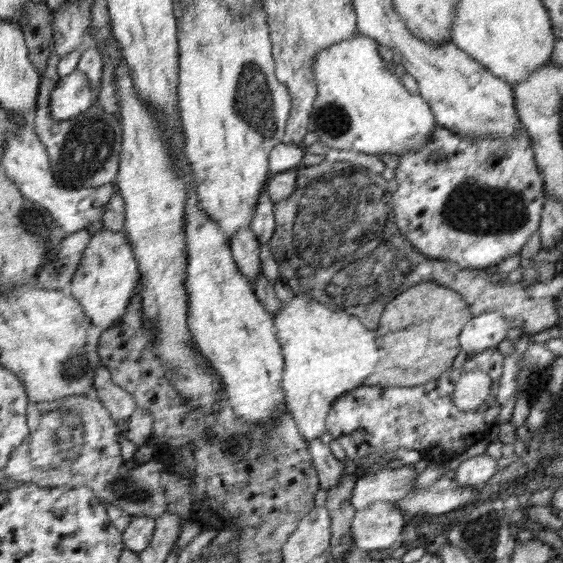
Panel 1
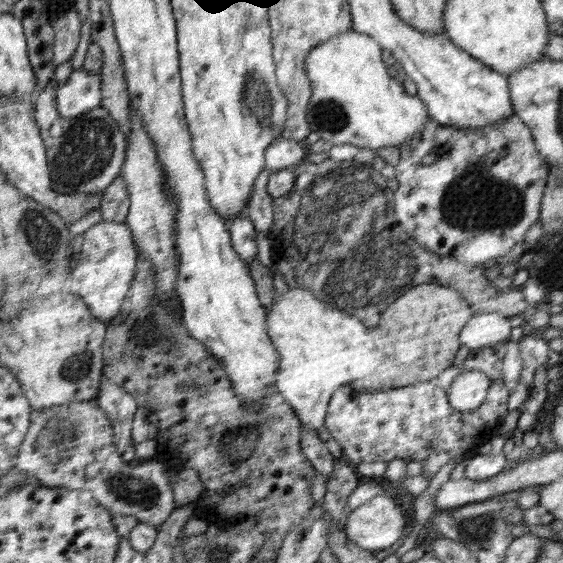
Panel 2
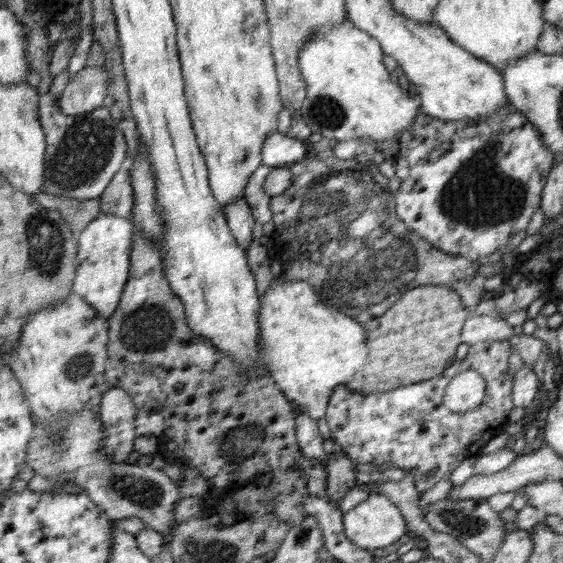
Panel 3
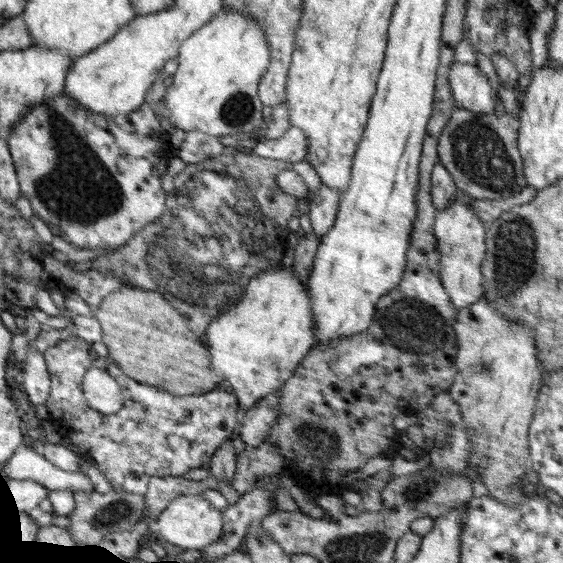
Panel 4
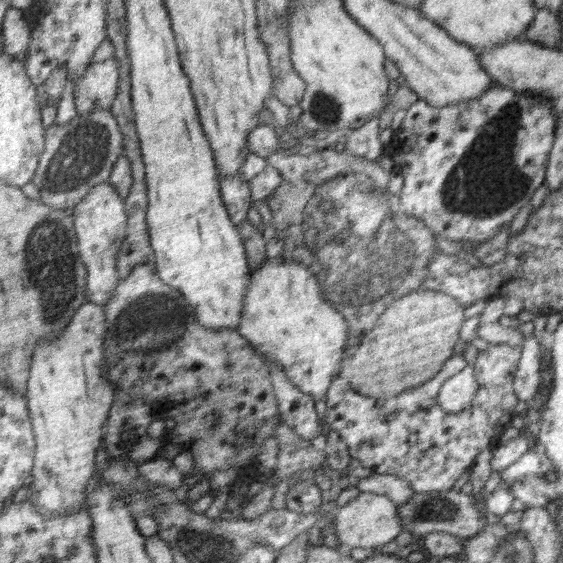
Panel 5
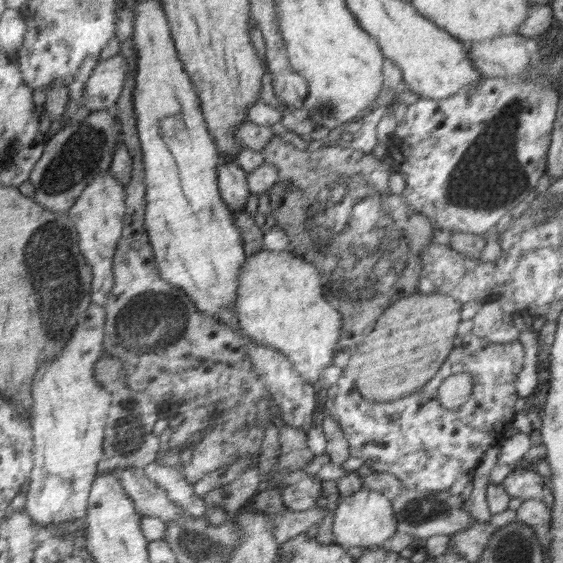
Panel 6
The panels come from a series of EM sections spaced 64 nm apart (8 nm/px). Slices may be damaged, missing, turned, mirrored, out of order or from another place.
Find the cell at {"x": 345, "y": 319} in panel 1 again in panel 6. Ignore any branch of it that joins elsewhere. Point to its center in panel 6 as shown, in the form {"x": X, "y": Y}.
{"x": 280, "y": 304}

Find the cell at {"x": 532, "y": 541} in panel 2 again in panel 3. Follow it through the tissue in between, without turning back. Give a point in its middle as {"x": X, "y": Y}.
{"x": 517, "y": 547}

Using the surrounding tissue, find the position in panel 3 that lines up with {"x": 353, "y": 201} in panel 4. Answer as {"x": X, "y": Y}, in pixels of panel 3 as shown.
{"x": 209, "y": 201}

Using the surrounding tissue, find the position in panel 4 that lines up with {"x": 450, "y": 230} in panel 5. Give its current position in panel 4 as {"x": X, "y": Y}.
{"x": 112, "y": 230}

